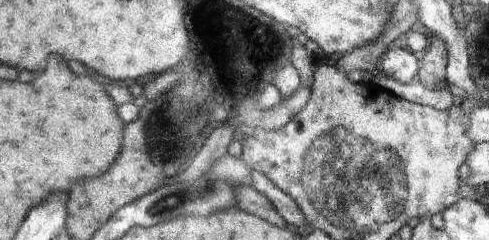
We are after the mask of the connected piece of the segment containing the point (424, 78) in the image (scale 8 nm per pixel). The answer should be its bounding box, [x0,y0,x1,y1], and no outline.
[418,38,447,87]

